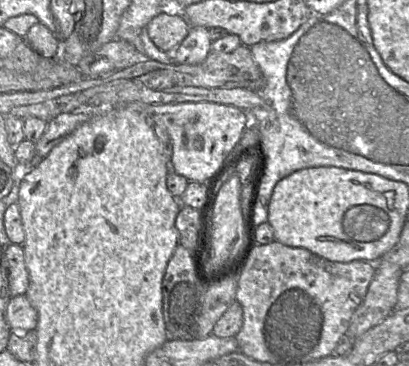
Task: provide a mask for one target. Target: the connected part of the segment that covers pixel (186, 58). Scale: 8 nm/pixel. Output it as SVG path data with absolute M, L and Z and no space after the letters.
M192 26L186 39L169 53L177 64L198 64L211 53L212 43L209 28Z

